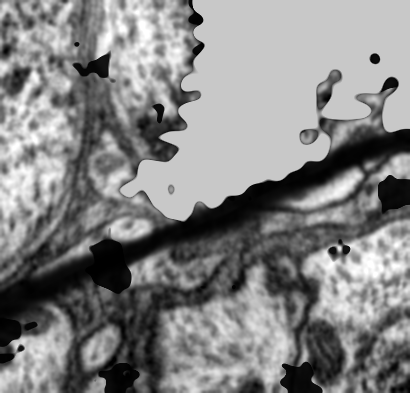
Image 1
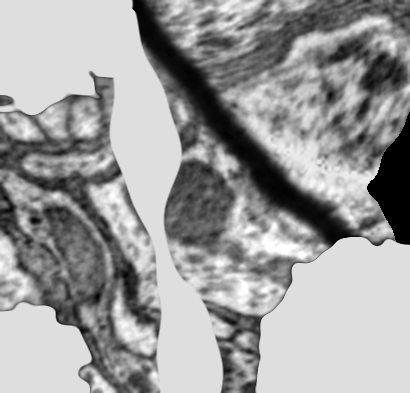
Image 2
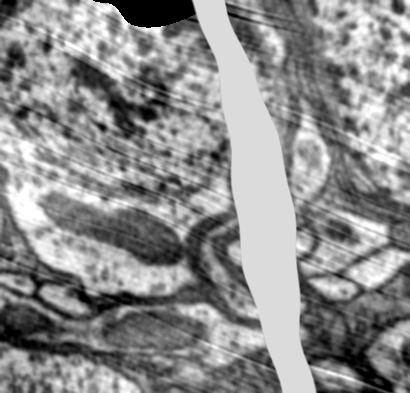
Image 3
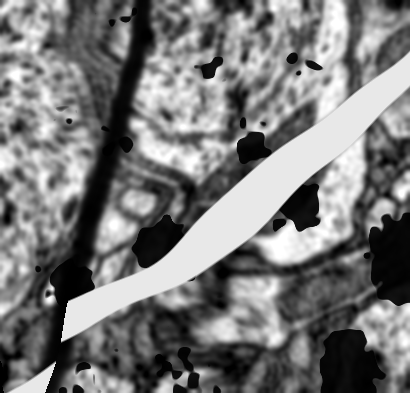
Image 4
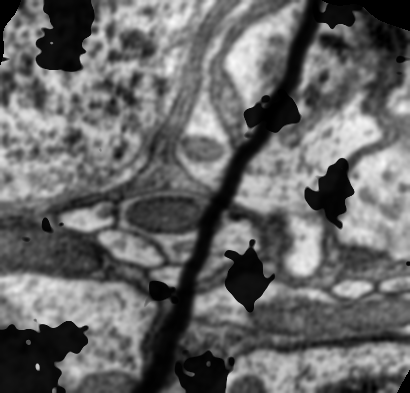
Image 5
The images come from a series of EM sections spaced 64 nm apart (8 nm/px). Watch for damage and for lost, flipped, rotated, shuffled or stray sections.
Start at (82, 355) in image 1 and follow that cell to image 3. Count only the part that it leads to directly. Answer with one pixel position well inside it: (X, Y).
(333, 376)

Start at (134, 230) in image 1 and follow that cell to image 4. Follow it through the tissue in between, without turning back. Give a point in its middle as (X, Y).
(142, 203)

